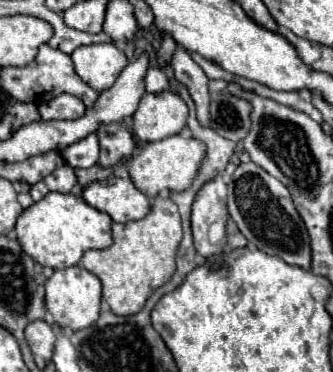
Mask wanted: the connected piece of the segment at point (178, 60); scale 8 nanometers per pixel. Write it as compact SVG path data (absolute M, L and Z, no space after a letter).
M177 46L177 50L173 52L171 58L171 68L175 72L175 78L185 84L197 104L197 118L203 126L209 126L209 90L207 90L207 82L209 78L205 76L205 72L191 60L189 52L181 46Z

